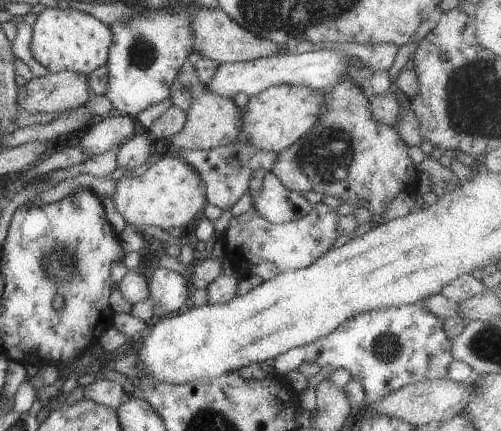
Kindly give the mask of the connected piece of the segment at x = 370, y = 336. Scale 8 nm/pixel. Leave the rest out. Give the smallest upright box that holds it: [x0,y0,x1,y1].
[273,302,455,404]

